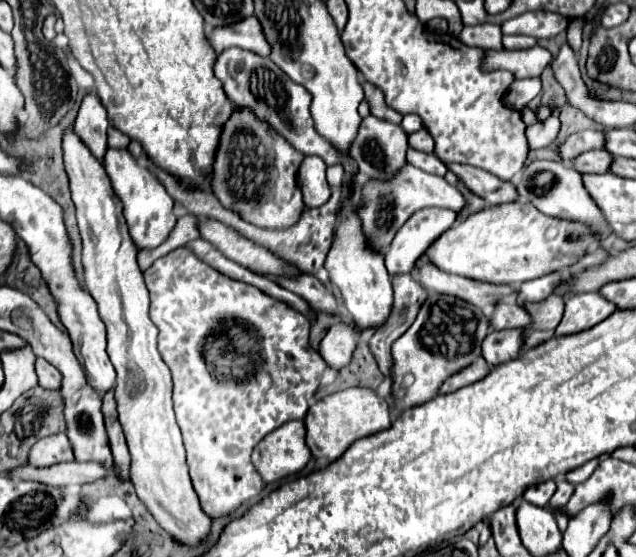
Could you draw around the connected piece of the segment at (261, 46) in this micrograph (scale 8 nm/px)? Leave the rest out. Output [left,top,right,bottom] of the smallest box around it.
[209,16,271,58]

